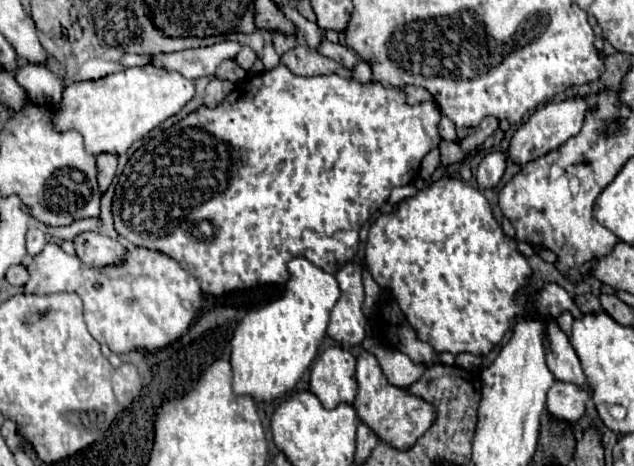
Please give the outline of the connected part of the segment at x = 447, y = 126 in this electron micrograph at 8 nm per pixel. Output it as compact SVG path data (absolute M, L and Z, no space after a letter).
M440 113L440 123L438 123L438 133L440 133L440 137L444 139L444 141L458 141L458 137L456 137L456 127L454 127L454 123L446 117L446 115L442 115Z

